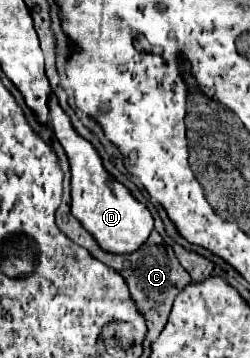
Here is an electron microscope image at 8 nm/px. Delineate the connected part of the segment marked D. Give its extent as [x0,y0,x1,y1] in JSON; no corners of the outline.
[47,94,153,254]

